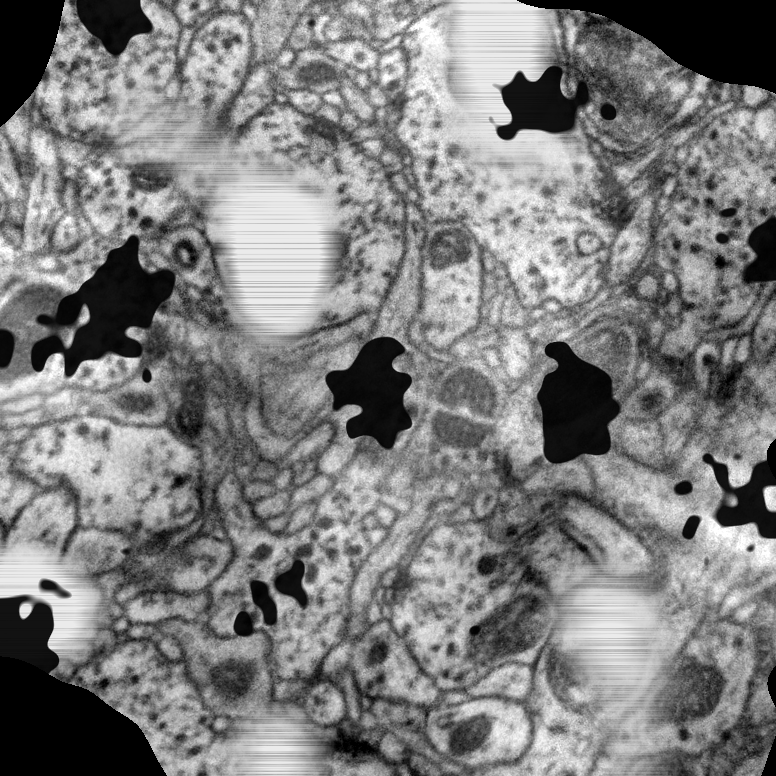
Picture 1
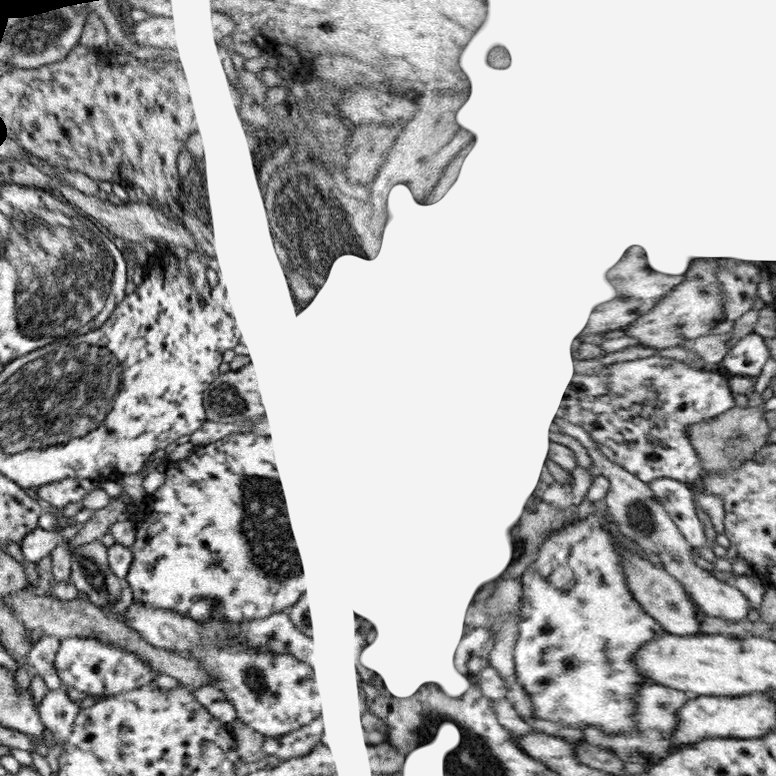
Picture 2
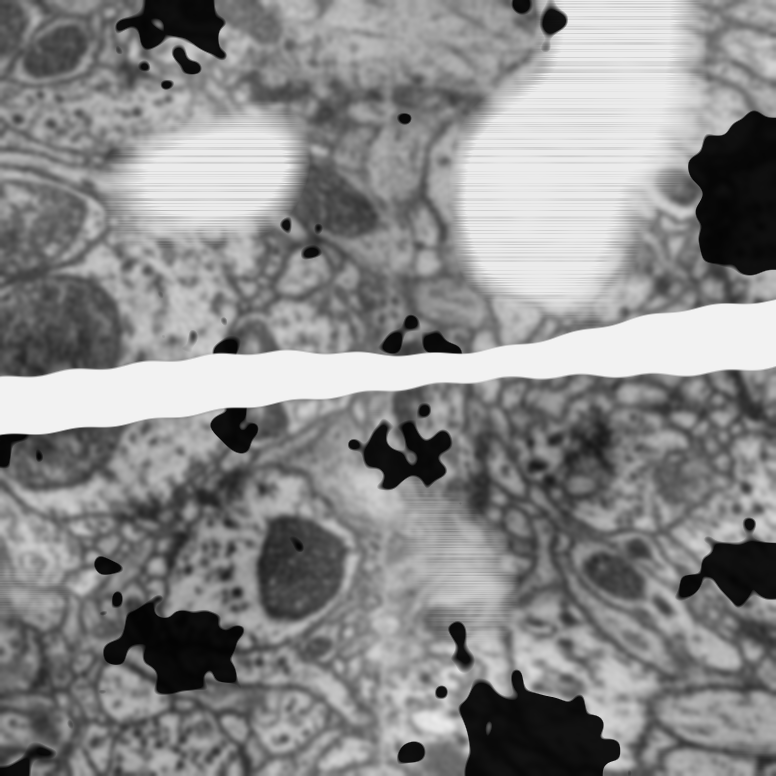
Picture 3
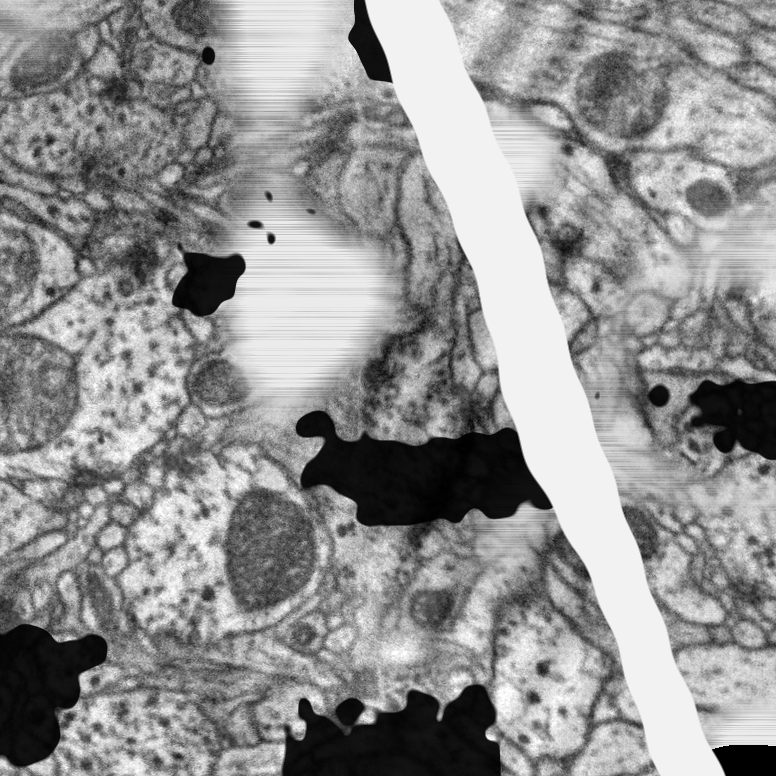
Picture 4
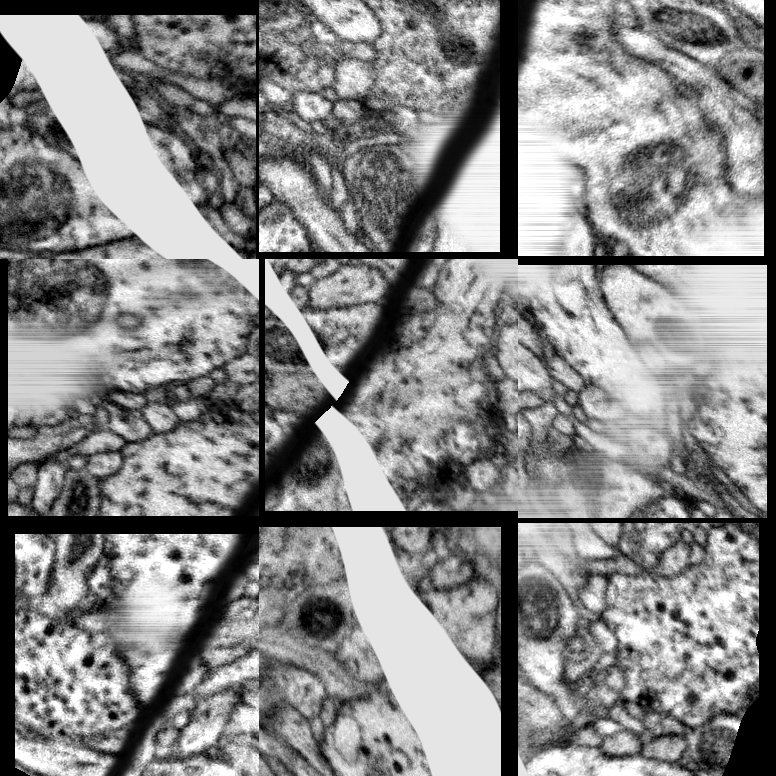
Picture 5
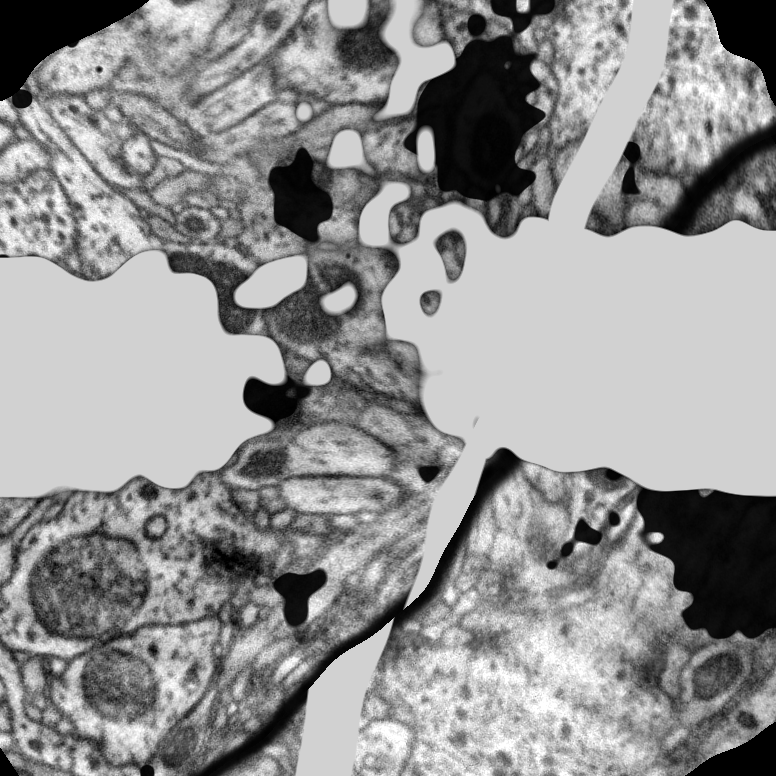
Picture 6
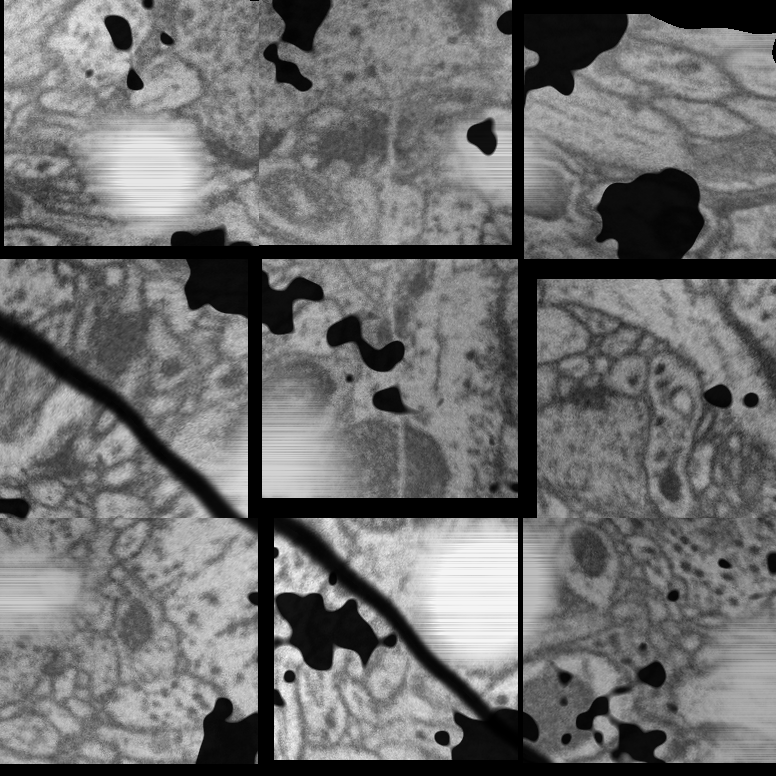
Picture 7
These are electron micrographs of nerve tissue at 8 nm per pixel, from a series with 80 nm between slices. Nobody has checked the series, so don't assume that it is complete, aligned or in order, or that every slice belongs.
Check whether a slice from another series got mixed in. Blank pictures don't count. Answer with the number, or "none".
none

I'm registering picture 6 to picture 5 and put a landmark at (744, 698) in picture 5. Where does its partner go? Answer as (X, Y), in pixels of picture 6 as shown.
(686, 12)

